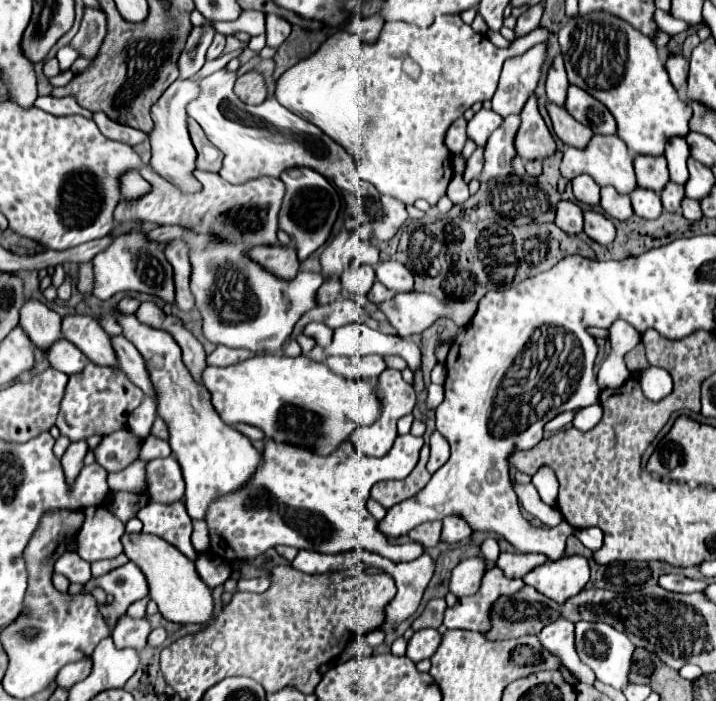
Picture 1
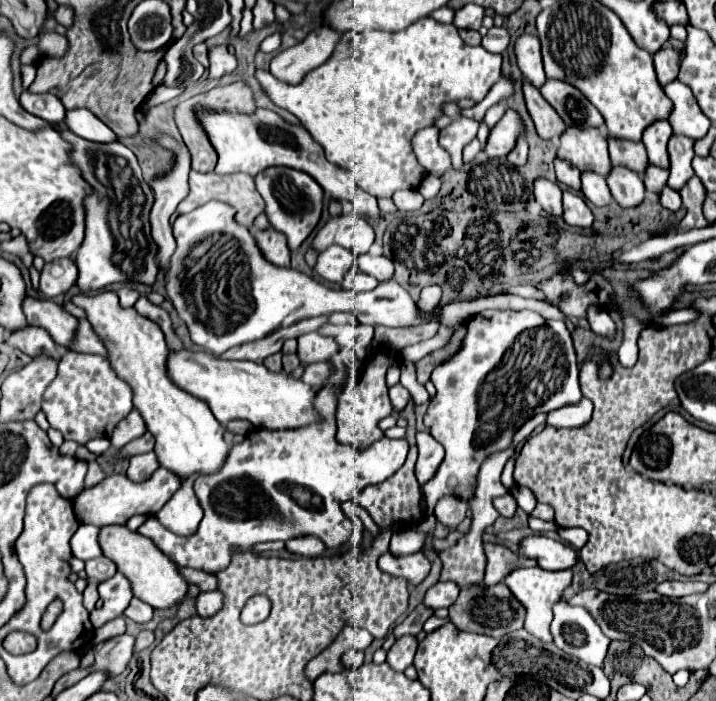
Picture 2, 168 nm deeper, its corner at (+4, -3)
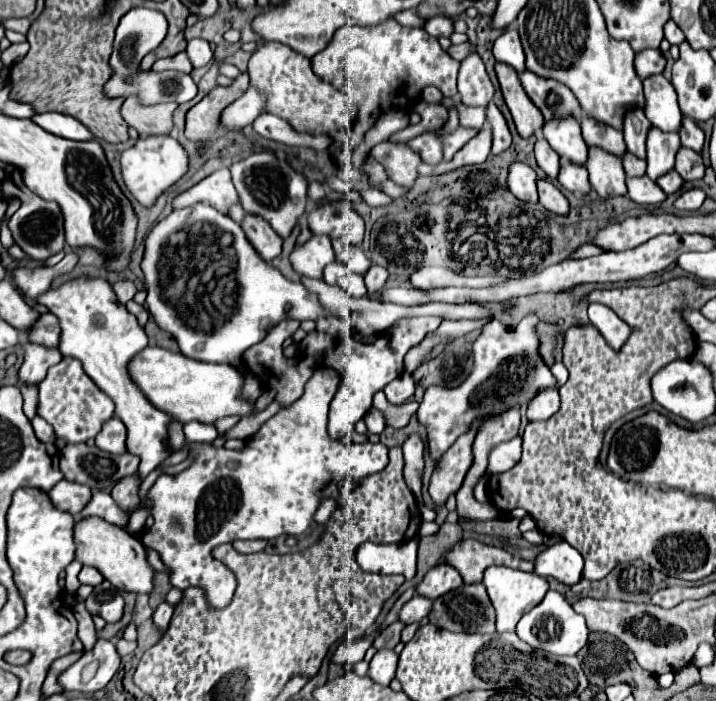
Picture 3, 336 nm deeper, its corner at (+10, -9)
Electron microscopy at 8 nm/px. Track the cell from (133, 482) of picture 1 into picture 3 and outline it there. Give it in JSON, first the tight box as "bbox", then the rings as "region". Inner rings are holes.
{"bbox":[46,480,90,516],"region":[[[66,480],[54,484],[46,494],[50,496],[50,500],[58,510],[68,512],[72,516],[78,516],[84,510],[84,506],[90,502],[88,486],[80,486],[76,482],[66,482]]]}

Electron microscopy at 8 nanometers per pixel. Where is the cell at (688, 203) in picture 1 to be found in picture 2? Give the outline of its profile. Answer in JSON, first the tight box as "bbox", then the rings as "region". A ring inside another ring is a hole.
{"bbox":[660,188,682,212],"region":[[[664,188],[662,190],[662,194],[660,194],[660,204],[664,206],[664,208],[668,208],[668,210],[672,210],[672,212],[676,212],[676,210],[680,210],[682,208],[682,200],[680,200],[680,194],[676,192],[676,190],[672,190],[672,188]]]}

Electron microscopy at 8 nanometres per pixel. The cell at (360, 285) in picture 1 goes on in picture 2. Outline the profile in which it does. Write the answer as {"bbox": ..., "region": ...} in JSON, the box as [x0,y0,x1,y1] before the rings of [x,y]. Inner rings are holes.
{"bbox":[316,246,354,282],"region":[[[330,246],[328,250],[324,250],[318,256],[318,264],[316,264],[316,272],[326,278],[328,282],[344,282],[344,276],[350,272],[350,268],[354,266],[354,254],[342,246]]]}

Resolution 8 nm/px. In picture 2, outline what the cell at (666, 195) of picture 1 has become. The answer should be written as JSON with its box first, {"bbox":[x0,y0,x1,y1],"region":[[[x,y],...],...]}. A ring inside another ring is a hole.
{"bbox":[644,166,668,196],"region":[[[648,166],[646,174],[644,174],[644,184],[646,184],[648,192],[652,192],[654,196],[660,196],[660,188],[666,188],[666,182],[668,182],[666,170],[656,168],[656,166]]]}

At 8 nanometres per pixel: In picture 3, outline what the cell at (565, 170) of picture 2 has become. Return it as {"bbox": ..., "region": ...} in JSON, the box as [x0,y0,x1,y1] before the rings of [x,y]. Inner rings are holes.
{"bbox":[534,138,560,178],"region":[[[538,138],[534,144],[534,156],[538,166],[550,176],[550,178],[558,178],[558,170],[560,170],[560,156],[550,148],[550,144],[544,138]]]}

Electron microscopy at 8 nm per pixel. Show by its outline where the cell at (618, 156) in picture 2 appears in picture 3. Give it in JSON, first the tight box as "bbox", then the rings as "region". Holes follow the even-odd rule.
{"bbox":[580,116,626,156],"region":[[[582,116],[580,126],[582,126],[582,134],[584,134],[586,144],[602,146],[606,152],[616,154],[616,156],[622,156],[626,152],[626,144],[624,144],[620,130],[616,130],[608,124],[602,124],[590,116]]]}

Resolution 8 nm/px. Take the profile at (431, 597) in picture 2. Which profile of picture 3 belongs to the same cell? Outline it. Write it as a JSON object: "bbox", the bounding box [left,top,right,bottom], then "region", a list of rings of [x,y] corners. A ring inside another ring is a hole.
{"bbox":[398,596,432,624],"region":[[[412,596],[412,600],[408,600],[402,610],[398,612],[398,622],[402,624],[414,624],[414,622],[420,622],[428,616],[432,608],[432,600],[428,598],[420,598],[420,596]]]}

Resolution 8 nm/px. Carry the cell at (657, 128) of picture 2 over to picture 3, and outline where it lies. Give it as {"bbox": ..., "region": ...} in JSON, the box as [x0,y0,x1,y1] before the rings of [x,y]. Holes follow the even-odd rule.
{"bbox":[622,110,650,158],"region":[[[630,110],[622,122],[622,134],[628,152],[636,154],[638,158],[646,158],[646,134],[650,130],[650,120],[644,116],[644,112]]]}

